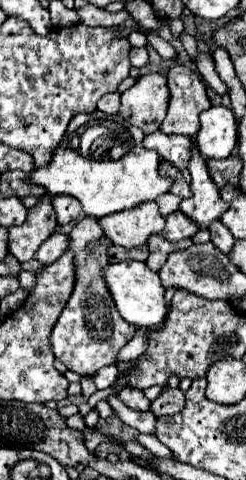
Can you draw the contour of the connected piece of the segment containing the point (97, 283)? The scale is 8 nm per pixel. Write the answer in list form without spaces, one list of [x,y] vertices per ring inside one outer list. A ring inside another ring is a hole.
[[[94,216],[82,218],[68,236],[70,236],[70,250],[76,256],[78,274],[76,274],[74,292],[72,292],[66,308],[62,310],[56,326],[50,332],[50,344],[52,344],[52,352],[54,352],[56,360],[64,362],[68,370],[72,370],[80,376],[94,376],[100,368],[116,364],[120,348],[132,340],[136,326],[128,324],[118,314],[118,310],[112,302],[112,296],[104,284],[102,268],[108,264],[108,250],[104,246],[98,246],[96,252],[84,250],[86,244],[100,240],[104,236],[102,228],[98,226],[98,220]]]

